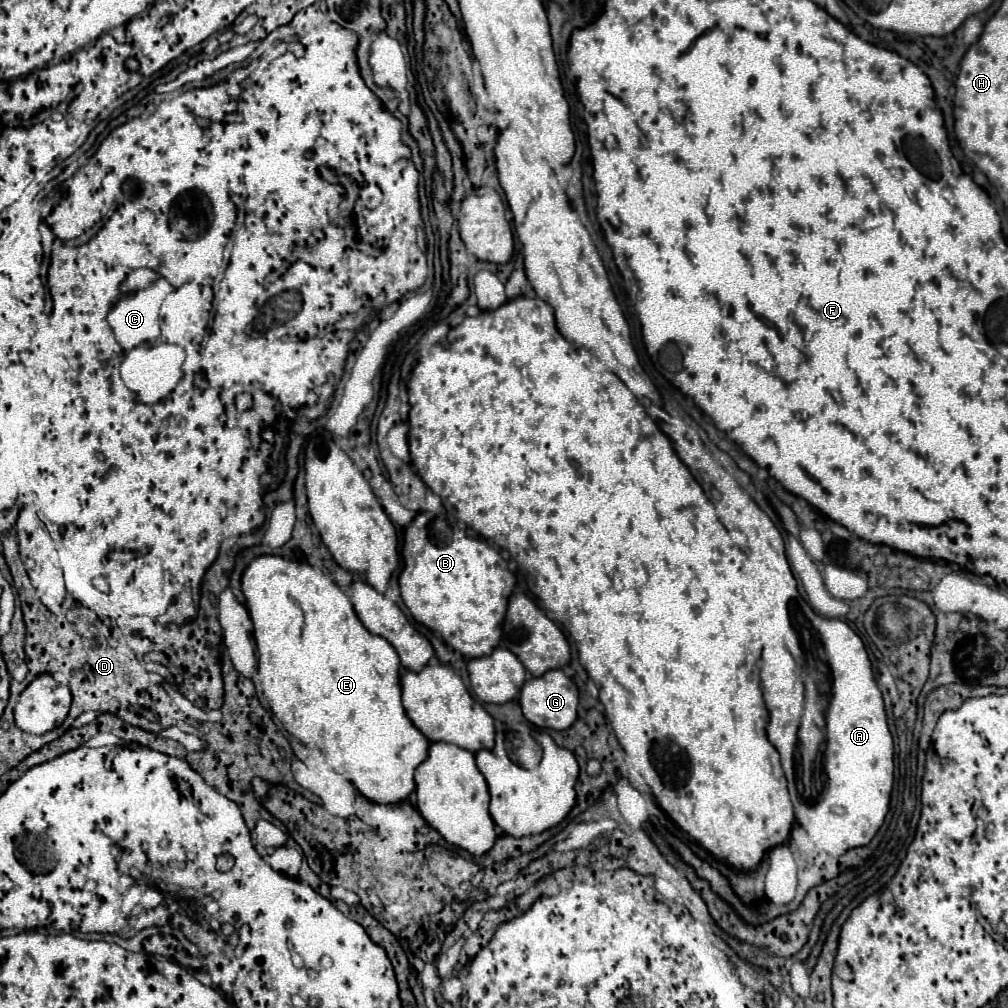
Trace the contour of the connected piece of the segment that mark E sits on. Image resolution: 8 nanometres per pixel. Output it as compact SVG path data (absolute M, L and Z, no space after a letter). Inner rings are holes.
M262 554L248 564L240 582L254 624L252 634L258 648L262 694L274 716L292 736L321 749L319 766L333 768L336 764L346 776L356 776L346 780L354 788L354 794L358 788L372 802L406 800L414 790L414 768L426 758L430 740L410 722L402 708L400 660L394 646L386 638L368 632L356 618L348 596L308 562Z

